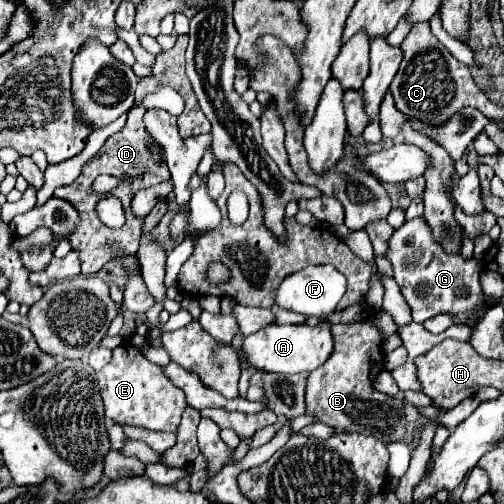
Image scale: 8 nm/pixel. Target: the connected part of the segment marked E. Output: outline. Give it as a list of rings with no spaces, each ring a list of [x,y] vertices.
[[[130,343],[112,349],[112,361],[98,373],[98,387],[106,417],[112,421],[140,425],[152,431],[178,431],[182,413],[186,409],[184,393],[164,375],[164,367],[150,363],[142,351]]]

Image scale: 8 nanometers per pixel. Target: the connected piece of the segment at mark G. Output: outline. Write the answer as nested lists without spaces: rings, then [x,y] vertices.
[[[416,217],[394,231],[388,243],[388,259],[394,267],[394,279],[412,309],[414,321],[418,323],[424,323],[438,313],[484,313],[490,307],[490,297],[484,295],[478,283],[478,261],[466,261],[460,253],[444,253],[444,249],[432,239],[432,233],[422,217]]]

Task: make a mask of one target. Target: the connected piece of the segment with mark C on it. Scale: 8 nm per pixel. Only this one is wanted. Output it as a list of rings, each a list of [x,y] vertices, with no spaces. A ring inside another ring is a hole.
[[[416,23],[408,37],[402,41],[404,59],[392,81],[392,95],[396,107],[406,115],[424,123],[444,123],[450,115],[460,111],[464,105],[478,109],[490,109],[490,99],[474,85],[468,67],[452,57],[452,53],[432,35],[430,25]]]

